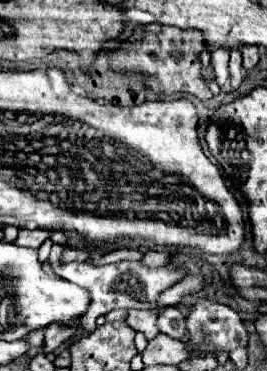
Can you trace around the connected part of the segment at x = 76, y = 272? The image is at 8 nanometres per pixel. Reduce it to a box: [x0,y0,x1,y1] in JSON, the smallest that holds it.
[49,244,187,331]

